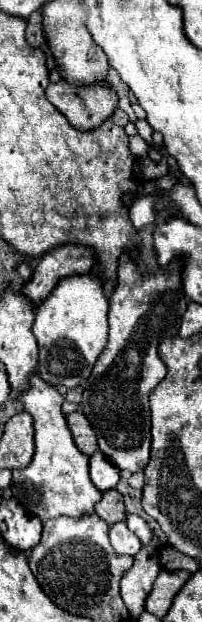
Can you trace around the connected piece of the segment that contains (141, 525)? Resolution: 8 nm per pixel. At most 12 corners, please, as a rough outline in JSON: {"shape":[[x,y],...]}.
{"shape":[[126,514],[128,528],[142,540],[150,542],[152,530],[140,516]]}

